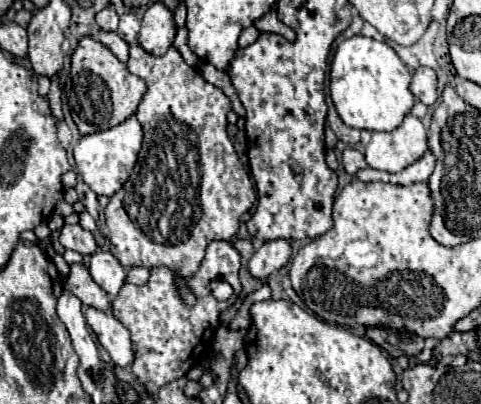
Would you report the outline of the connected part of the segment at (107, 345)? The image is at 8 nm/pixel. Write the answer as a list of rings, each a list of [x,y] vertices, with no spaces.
[[[83,307],[83,315],[87,325],[97,335],[97,341],[109,353],[109,357],[117,367],[127,367],[129,363],[133,363],[131,337],[119,319],[115,319],[111,313],[93,307]]]

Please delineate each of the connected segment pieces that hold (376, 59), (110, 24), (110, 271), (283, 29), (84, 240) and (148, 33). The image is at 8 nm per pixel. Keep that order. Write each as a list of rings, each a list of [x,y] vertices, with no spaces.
[[[363,35],[347,37],[335,51],[329,71],[329,95],[341,121],[355,129],[393,131],[403,123],[403,117],[413,107],[409,93],[411,75],[397,53],[377,39]]]
[[[109,5],[109,7],[105,7],[103,11],[99,11],[99,13],[97,13],[95,21],[97,21],[97,25],[99,25],[103,31],[115,31],[115,29],[117,29],[119,15],[117,15],[117,13],[115,13],[115,9]]]
[[[97,251],[91,255],[89,273],[93,281],[111,297],[115,297],[125,283],[125,269],[109,251]]]
[[[271,9],[269,13],[265,13],[261,19],[257,19],[255,23],[253,23],[259,31],[267,31],[267,33],[276,33],[277,35],[282,35],[288,41],[293,41],[295,39],[295,32],[287,25],[283,25],[279,19],[277,19],[277,15],[275,15],[275,11]]]
[[[79,223],[77,225],[63,225],[63,229],[59,231],[59,241],[65,249],[77,251],[81,255],[91,255],[97,249],[91,231],[85,231]]]
[[[153,3],[141,21],[141,31],[139,31],[139,45],[159,57],[165,55],[165,51],[173,45],[177,27],[173,23],[173,13],[163,5],[163,3]]]

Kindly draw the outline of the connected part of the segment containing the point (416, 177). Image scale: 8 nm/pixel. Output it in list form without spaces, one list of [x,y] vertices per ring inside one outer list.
[[[427,151],[419,161],[415,161],[413,165],[405,167],[399,173],[391,173],[389,175],[389,183],[393,185],[413,185],[413,183],[423,183],[429,179],[429,175],[433,173],[435,167],[435,157]]]

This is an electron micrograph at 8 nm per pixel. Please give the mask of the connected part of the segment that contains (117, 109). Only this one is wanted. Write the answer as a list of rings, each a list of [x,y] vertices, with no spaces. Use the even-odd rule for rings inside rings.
[[[83,37],[79,41],[71,57],[71,81],[73,93],[79,101],[79,109],[71,109],[71,115],[81,135],[91,135],[123,123],[137,111],[137,105],[147,91],[145,81],[129,73],[127,65],[121,63],[103,43],[95,41],[93,37]]]

